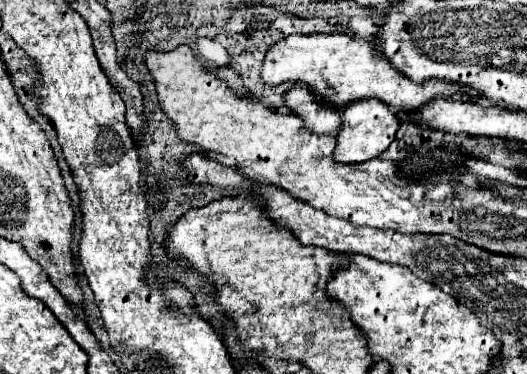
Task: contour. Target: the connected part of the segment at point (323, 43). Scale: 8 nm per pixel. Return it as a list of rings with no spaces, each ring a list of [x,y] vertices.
[[[293,34],[289,38],[281,38],[273,42],[265,54],[263,70],[261,70],[261,84],[279,86],[283,82],[297,82],[307,84],[309,90],[325,100],[331,106],[345,106],[349,102],[377,98],[387,104],[391,112],[415,110],[423,106],[429,98],[451,98],[457,100],[459,94],[463,98],[471,98],[467,88],[461,88],[451,82],[421,82],[415,84],[407,76],[399,74],[385,58],[379,58],[367,38],[353,40],[347,34]]]

